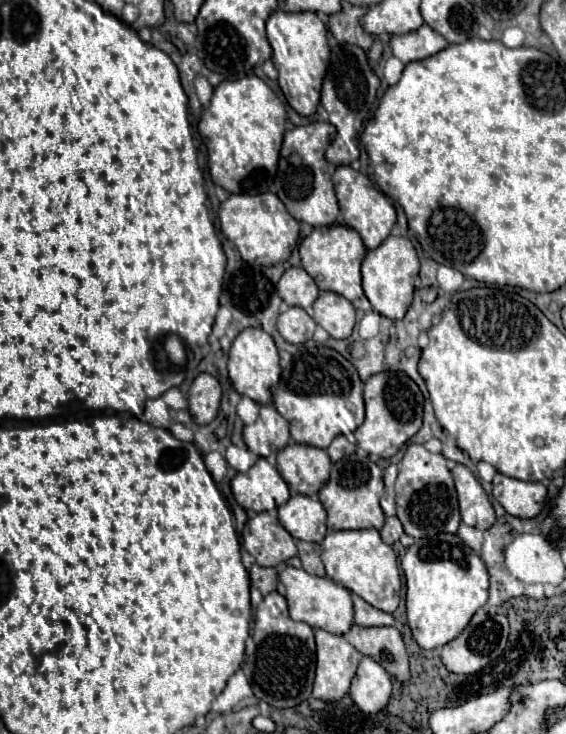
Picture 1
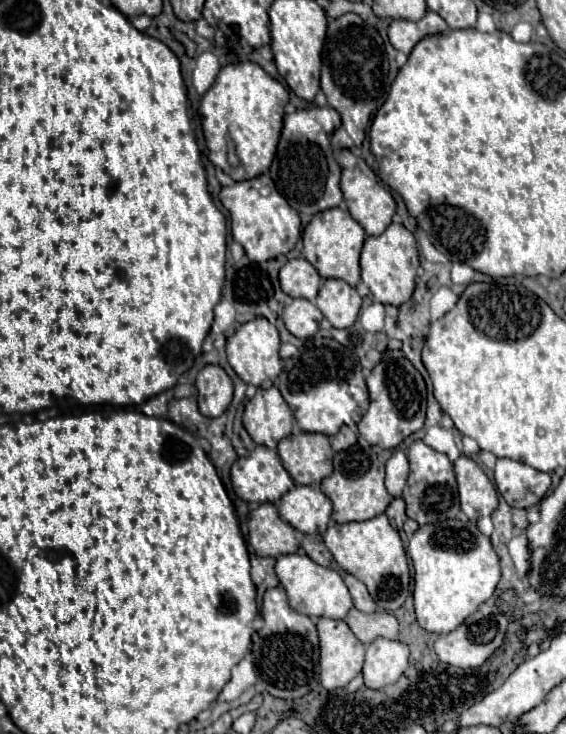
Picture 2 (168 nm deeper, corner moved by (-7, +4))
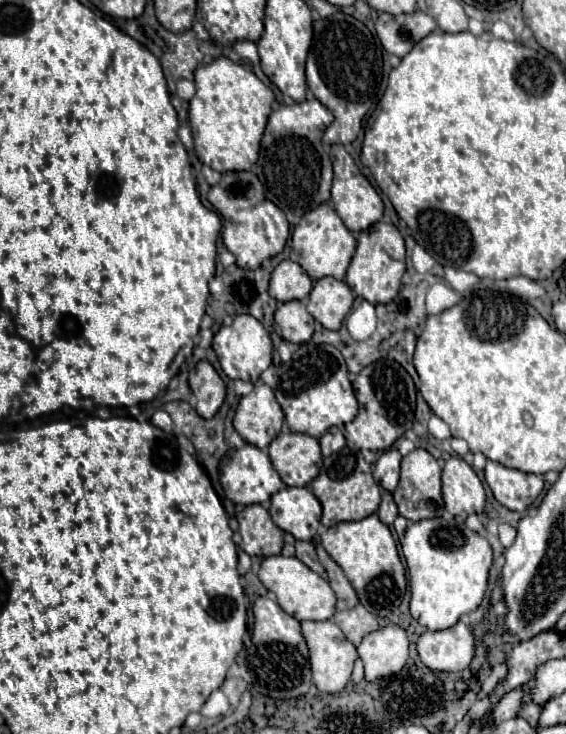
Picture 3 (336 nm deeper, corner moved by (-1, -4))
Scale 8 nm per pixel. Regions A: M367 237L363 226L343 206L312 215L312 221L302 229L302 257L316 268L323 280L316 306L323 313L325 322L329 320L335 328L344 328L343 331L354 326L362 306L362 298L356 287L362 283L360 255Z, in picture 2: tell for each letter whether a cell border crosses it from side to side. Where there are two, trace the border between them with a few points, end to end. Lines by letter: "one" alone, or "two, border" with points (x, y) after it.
A: two, border (323, 280), (328, 277), (334, 277), (342, 279), (355, 287)

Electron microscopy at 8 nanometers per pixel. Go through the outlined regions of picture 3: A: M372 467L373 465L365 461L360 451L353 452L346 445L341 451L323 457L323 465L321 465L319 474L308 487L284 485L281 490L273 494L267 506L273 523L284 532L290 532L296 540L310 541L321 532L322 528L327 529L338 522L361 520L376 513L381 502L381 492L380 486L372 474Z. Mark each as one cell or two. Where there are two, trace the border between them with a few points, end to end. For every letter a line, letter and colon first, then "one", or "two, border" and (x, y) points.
A: two, border (309, 486), (321, 507), (319, 523), (321, 528)

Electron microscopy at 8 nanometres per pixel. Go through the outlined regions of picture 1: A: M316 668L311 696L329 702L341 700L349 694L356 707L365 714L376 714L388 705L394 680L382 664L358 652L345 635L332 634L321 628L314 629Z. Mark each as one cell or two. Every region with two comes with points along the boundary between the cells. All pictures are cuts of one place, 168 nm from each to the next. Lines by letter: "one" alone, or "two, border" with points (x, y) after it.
A: two, border (363, 655), (359, 659), (355, 674), (350, 680), (348, 693)

